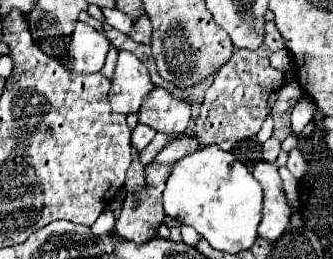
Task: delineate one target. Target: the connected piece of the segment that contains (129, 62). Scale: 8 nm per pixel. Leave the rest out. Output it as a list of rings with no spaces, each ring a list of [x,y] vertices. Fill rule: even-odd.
[[[120,51],[116,73],[112,77],[110,107],[116,113],[138,113],[144,97],[154,89],[148,69],[128,51]]]

